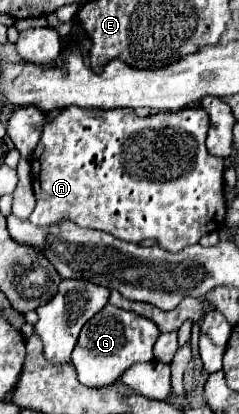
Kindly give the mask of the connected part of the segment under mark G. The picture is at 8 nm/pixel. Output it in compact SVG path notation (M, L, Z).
M106 305L94 315L94 319L90 319L90 323L86 323L86 327L82 327L78 343L74 347L72 365L76 367L78 381L96 389L114 385L134 363L148 363L154 359L152 347L158 335L160 329L150 319L140 317L132 311L118 309L114 305Z

